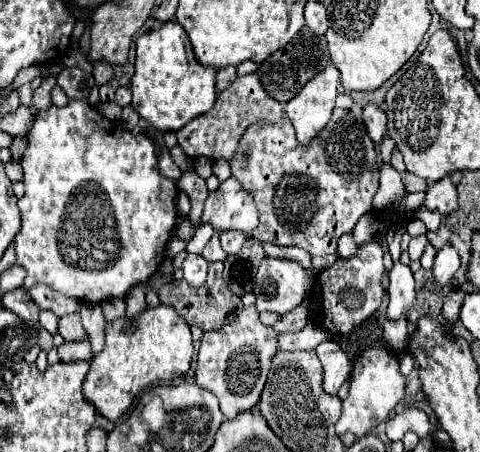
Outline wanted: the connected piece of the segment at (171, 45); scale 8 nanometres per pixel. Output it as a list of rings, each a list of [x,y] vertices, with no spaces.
[[[176,21],[136,39],[136,69],[130,81],[132,107],[158,131],[178,131],[184,123],[210,111],[216,101],[216,69],[198,65],[192,55],[188,59],[186,41],[186,31]]]

